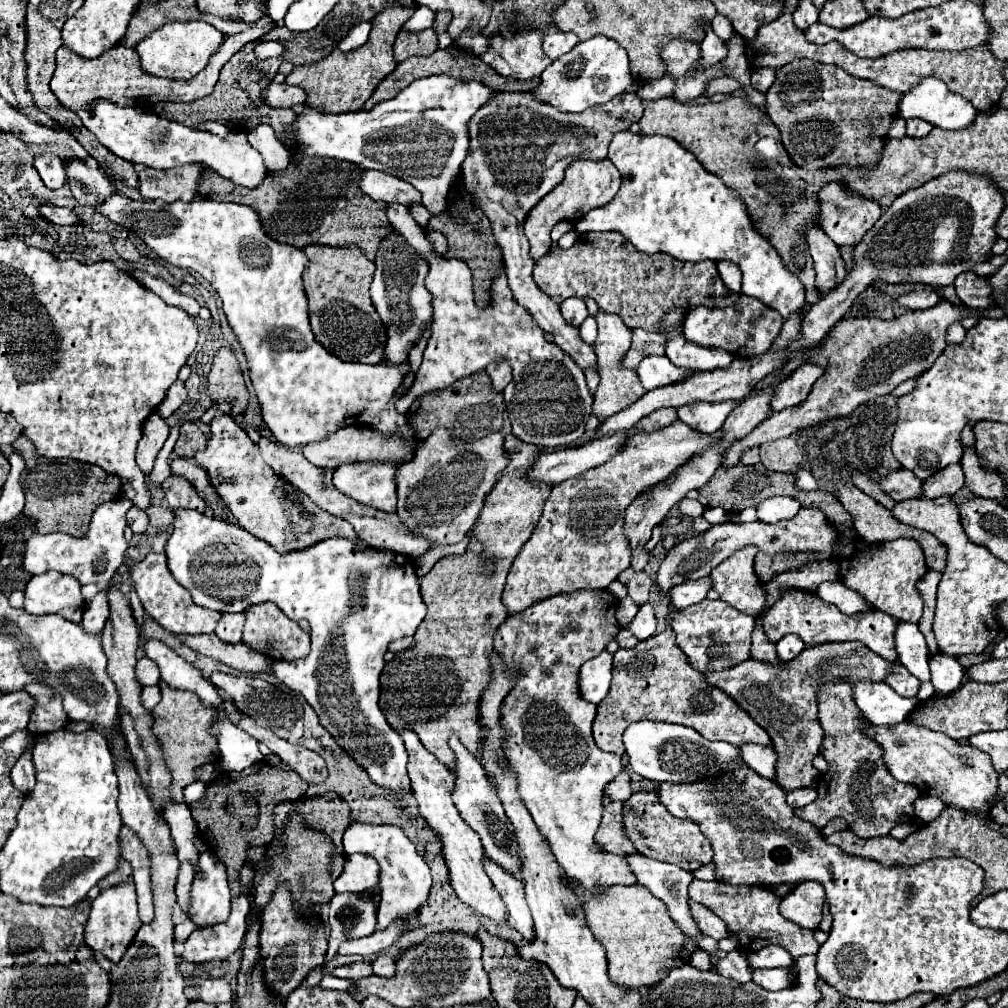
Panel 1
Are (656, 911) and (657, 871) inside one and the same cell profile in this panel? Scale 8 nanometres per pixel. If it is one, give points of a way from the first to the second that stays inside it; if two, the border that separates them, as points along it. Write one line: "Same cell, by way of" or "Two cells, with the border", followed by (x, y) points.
Two cells, with the border (637, 883), (647, 886), (652, 891), (652, 894), (656, 895), (656, 898), (660, 898), (662, 902), (665, 902), (670, 916), (679, 928)

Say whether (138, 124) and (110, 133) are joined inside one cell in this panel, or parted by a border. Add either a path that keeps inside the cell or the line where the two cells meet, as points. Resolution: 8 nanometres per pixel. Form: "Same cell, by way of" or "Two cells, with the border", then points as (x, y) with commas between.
Same cell, by way of (124, 134)

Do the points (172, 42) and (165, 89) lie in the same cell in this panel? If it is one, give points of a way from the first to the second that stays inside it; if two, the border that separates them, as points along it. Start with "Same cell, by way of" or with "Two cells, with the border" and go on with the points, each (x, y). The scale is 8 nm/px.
Two cells, with the border (134, 48), (140, 57), (141, 69), (146, 74), (151, 74), (158, 78), (178, 80), (193, 78), (208, 65), (210, 56)

